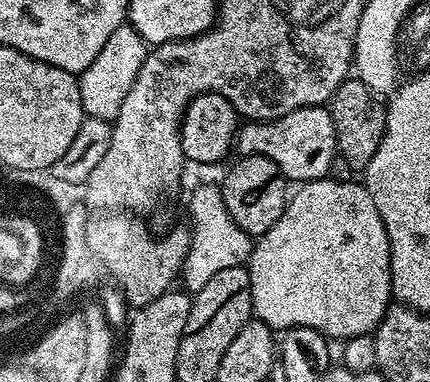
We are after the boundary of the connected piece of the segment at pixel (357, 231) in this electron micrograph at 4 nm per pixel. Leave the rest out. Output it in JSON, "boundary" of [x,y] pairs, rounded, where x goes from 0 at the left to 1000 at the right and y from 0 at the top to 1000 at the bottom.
{"boundary":[[[749,469],[744,474],[714,474],[698,487],[691,508],[674,513],[663,531],[663,550],[649,563],[649,573],[633,594],[609,615],[595,623],[588,644],[588,660],[581,662],[574,686],[574,702],[581,725],[598,730],[607,725],[626,736],[626,757],[591,764],[588,796],[598,812],[595,838],[621,846],[628,861],[637,866],[660,866],[677,856],[728,856],[753,882],[767,887],[809,887],[816,882],[847,882],[865,874],[877,851],[895,832],[905,817],[909,780],[914,777],[914,733],[909,730],[909,647],[900,626],[900,594],[891,594],[891,573],[881,563],[881,542],[872,542],[872,521],[849,497],[847,482],[828,471],[779,474],[772,469]]]}

